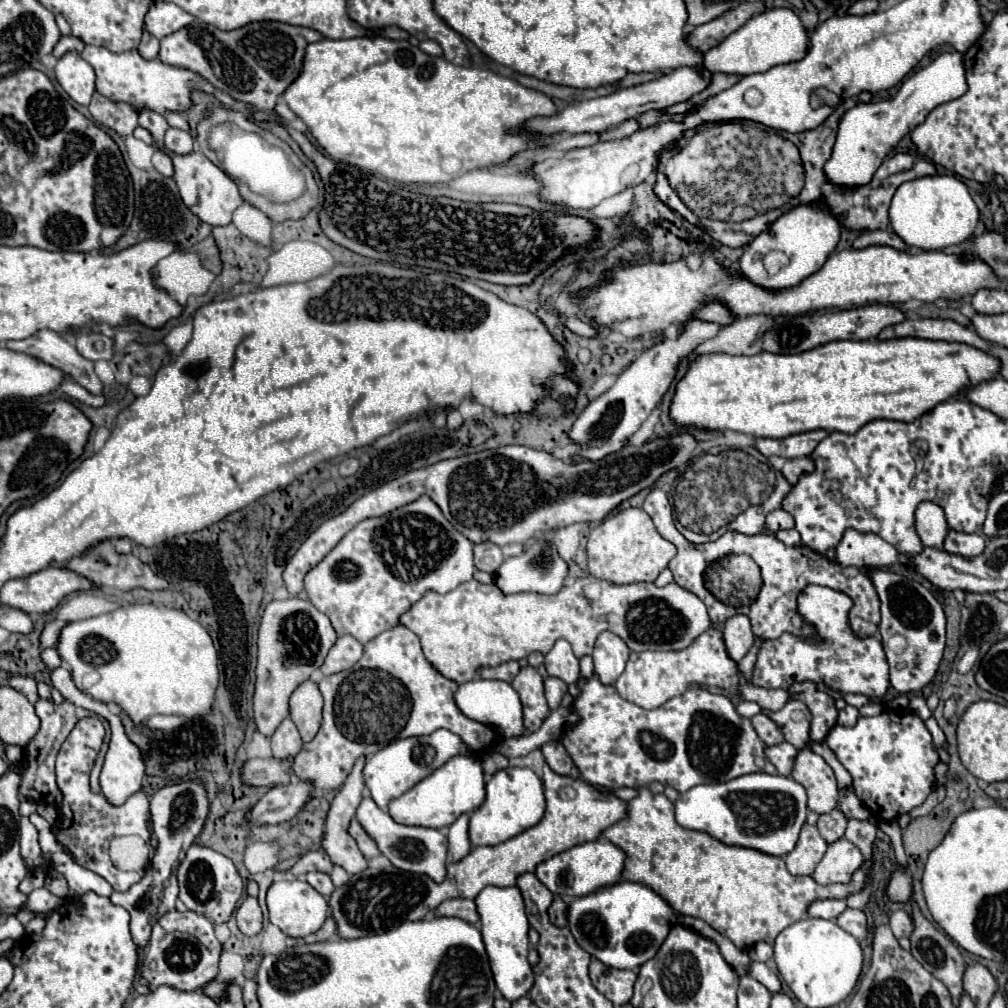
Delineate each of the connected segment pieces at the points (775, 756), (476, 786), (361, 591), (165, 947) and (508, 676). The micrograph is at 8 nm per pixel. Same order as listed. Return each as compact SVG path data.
M782 742L776 746L766 746L766 758L778 768L778 774L782 774L782 776L790 776L796 754L798 754L798 750L788 742Z
M450 758L442 768L426 776L412 790L404 792L388 804L390 816L398 824L444 828L450 826L460 814L476 810L485 799L485 779L480 760L476 758Z
M420 496L386 516L368 518L354 526L328 556L304 576L304 588L310 602L330 618L338 636L350 634L360 644L368 644L368 640L376 638L380 632L394 628L398 624L398 616L418 602L428 590L444 594L454 590L458 584L472 580L476 570L472 548L474 544L444 518L440 508L428 496Z
M192 910L166 912L152 928L152 938L142 960L142 978L150 990L158 986L170 986L176 990L200 990L218 976L218 960L222 944L214 936L212 922Z
M504 662L504 664L498 664L498 666L478 668L480 678L492 678L492 680L504 680L504 682L510 682L518 672L520 672L518 662Z

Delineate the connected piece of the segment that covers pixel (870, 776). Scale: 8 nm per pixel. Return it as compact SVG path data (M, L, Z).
M886 710L878 716L864 718L854 726L834 726L824 740L836 758L844 764L844 768L852 776L852 788L856 796L864 802L870 814L878 820L896 820L902 814L908 814L912 808L920 806L934 786L934 766L940 762L938 750L934 746L932 734L928 732L924 720L908 710Z

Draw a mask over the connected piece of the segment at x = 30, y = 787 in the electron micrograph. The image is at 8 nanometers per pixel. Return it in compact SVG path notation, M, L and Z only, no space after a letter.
M38 700L36 704L36 714L42 722L40 730L36 732L36 736L28 742L28 746L24 748L24 756L26 756L26 766L14 766L14 764L8 764L12 772L18 772L20 778L22 778L22 784L20 784L20 794L28 800L36 800L38 804L60 804L62 800L62 794L58 790L55 775L55 760L60 747L69 733L74 728L74 724L84 718L84 716L96 716L94 712L88 712L88 710L82 710L70 702L62 702L62 704L54 704L52 700Z

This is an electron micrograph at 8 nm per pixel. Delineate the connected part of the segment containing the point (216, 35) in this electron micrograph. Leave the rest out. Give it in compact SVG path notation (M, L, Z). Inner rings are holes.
M254 22L230 32L174 32L160 40L160 60L170 66L190 68L234 100L252 106L256 122L280 122L274 110L276 100L284 94L284 88L300 76L306 46L322 38L324 36L312 28L282 22Z

